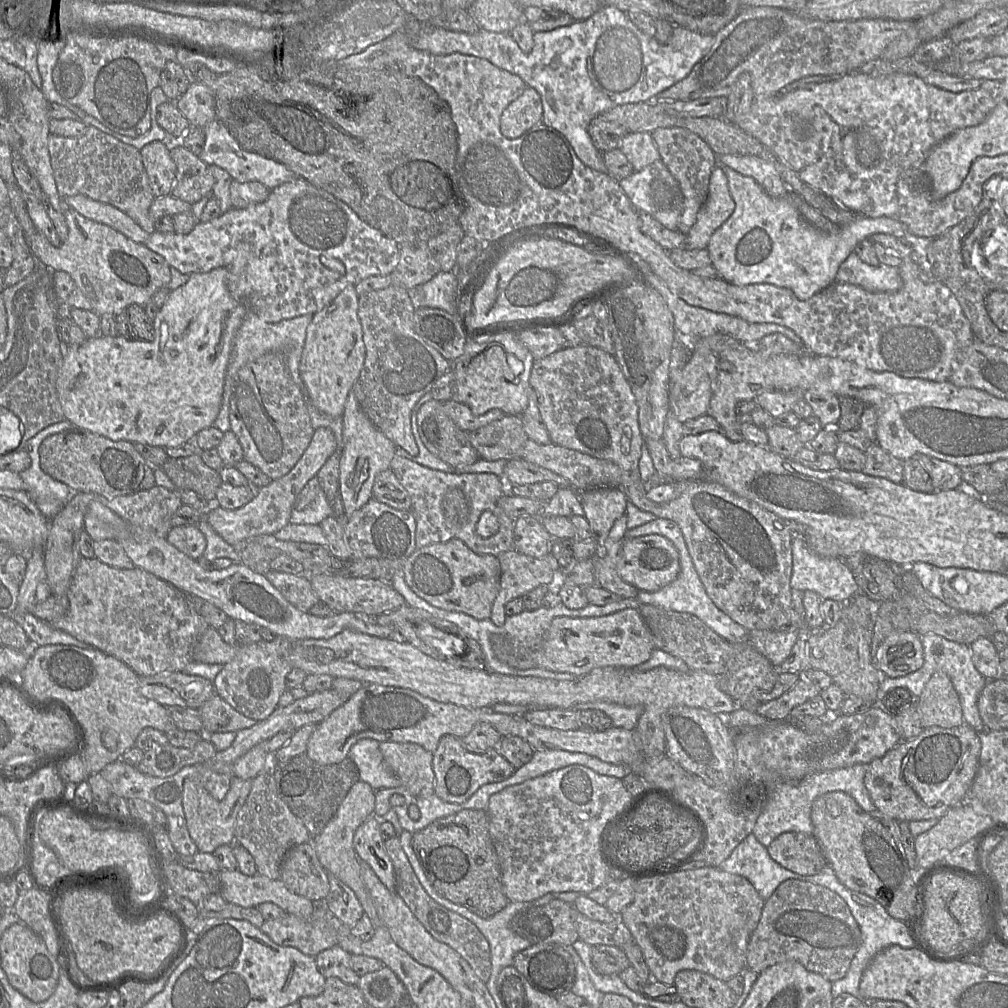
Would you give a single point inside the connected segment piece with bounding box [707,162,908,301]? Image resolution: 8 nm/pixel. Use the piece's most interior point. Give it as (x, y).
(766, 240)

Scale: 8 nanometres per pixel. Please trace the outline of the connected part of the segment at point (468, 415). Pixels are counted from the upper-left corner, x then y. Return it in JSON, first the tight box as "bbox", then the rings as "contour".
{"bbox":[441,400,506,432],"contour":[[[455,400],[441,402],[441,407],[444,414],[465,432],[477,430],[506,415],[500,409],[492,409],[485,414],[474,415],[467,405]]]}

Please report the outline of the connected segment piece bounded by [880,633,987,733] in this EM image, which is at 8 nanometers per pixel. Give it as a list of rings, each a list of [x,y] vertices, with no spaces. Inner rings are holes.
[[[926,633],[922,635],[921,640],[924,650],[923,666],[919,670],[903,677],[887,677],[880,684],[880,694],[886,694],[895,688],[906,688],[915,698],[918,698],[921,696],[924,687],[930,680],[931,676],[936,672],[943,672],[950,678],[953,687],[958,694],[963,711],[964,723],[972,727],[978,733],[986,730],[978,711],[977,702],[986,685],[987,679],[979,673],[973,664],[971,645],[950,641],[934,633]],[[935,645],[940,645],[942,647],[942,653],[940,655],[935,655],[933,653],[932,647]]]

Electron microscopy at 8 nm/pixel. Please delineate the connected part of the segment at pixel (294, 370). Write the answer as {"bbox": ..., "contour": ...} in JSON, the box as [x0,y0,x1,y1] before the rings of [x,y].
{"bbox":[214,313,313,433],"contour":[[[247,313],[244,317],[240,328],[234,338],[233,349],[231,352],[230,363],[227,369],[227,375],[224,384],[224,393],[221,409],[218,417],[214,422],[214,426],[220,429],[223,433],[231,431],[231,425],[229,420],[229,397],[232,393],[232,385],[234,382],[234,375],[237,371],[249,362],[255,361],[262,355],[274,352],[282,351],[287,356],[287,365],[289,372],[294,383],[300,388],[302,395],[306,401],[307,387],[301,379],[299,372],[299,364],[301,360],[304,343],[306,340],[306,330],[313,318],[313,314],[305,314],[291,319],[282,320],[276,323],[269,323],[257,315]]]}

